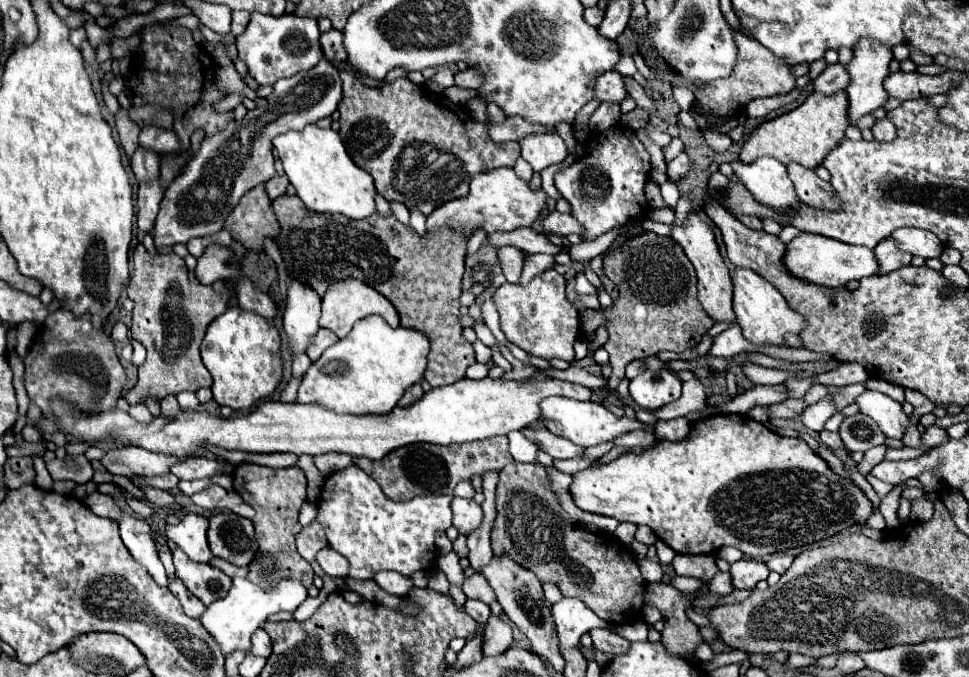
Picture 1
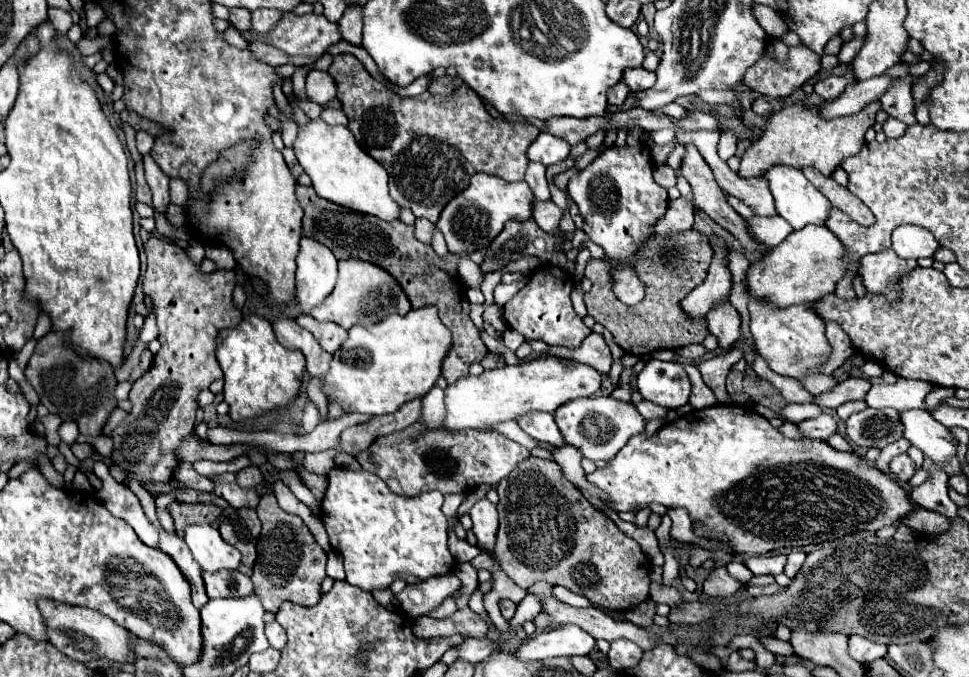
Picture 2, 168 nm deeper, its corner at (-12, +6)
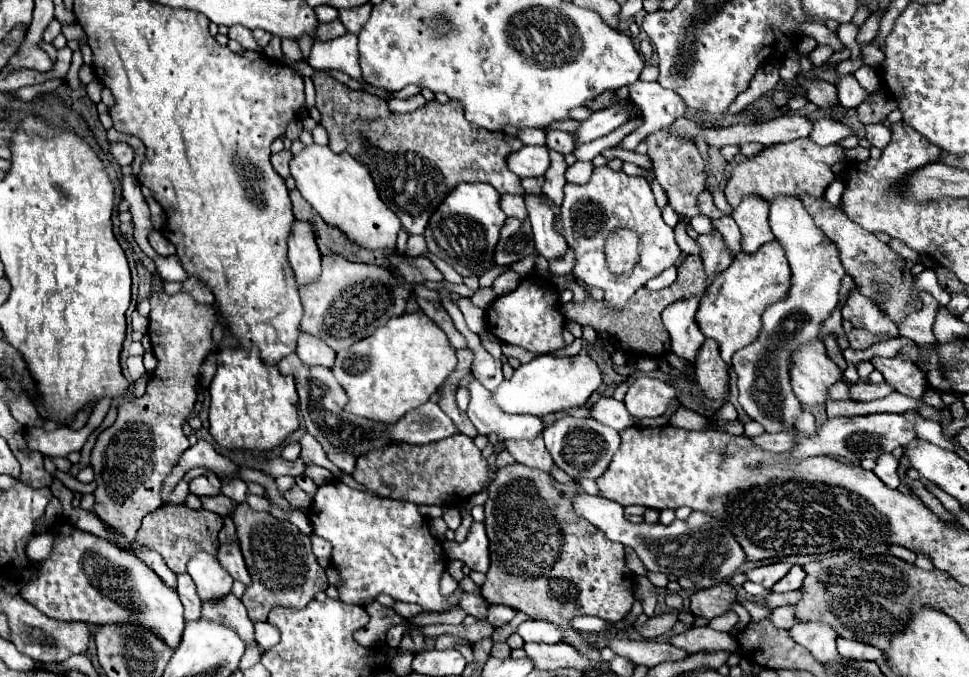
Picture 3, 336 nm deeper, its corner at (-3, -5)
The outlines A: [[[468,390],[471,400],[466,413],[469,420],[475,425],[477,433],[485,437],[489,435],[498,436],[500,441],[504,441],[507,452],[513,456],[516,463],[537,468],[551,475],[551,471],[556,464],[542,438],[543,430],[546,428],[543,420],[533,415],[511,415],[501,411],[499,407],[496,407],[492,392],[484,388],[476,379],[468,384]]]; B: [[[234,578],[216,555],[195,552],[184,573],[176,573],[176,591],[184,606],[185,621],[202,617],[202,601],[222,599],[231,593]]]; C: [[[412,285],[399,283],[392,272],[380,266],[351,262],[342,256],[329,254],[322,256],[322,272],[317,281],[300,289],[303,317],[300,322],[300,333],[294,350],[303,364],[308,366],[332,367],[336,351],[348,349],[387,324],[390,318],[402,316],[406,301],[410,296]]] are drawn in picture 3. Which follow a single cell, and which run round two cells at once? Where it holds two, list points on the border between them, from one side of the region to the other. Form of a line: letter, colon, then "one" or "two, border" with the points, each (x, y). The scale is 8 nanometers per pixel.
A: two, border (541, 436), (539, 435), (533, 440), (506, 439), (504, 441)
B: two, border (186, 571), (192, 579), (195, 591), (201, 601)
C: two, border (300, 331), (318, 336), (335, 351)

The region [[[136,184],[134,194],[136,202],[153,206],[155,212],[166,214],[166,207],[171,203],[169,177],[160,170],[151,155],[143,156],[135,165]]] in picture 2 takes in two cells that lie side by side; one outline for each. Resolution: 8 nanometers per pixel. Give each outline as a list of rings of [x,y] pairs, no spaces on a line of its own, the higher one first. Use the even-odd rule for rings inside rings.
[[[151,155],[143,156],[143,168],[146,184],[152,194],[152,206],[155,212],[166,214],[166,207],[171,203],[169,192],[169,177],[160,170]]]
[[[140,160],[135,165],[135,176],[136,176],[136,184],[134,189],[134,194],[136,197],[136,202],[144,202],[147,203],[147,205],[152,206],[152,194],[148,187],[148,184],[146,184],[146,178],[144,175],[144,168],[143,168],[143,160]]]

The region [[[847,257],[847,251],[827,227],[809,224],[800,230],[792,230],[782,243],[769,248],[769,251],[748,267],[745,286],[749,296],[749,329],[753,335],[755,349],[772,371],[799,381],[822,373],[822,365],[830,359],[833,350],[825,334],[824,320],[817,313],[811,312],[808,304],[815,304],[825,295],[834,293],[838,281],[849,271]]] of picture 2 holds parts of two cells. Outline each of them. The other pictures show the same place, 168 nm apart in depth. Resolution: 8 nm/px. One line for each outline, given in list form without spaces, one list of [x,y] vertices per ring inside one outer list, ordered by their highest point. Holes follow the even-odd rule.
[[[809,224],[800,230],[792,230],[782,243],[769,248],[750,264],[745,275],[748,296],[776,308],[815,304],[825,295],[834,293],[838,281],[847,274],[847,257],[838,238],[825,226]]]
[[[749,298],[748,310],[750,312],[749,329],[755,342],[755,349],[767,362],[772,371],[782,376],[801,381],[808,376],[821,374],[822,365],[832,356],[832,348],[825,334],[825,322],[815,312],[811,312],[808,304],[798,304],[786,308],[776,308],[768,302],[762,302],[757,298]]]

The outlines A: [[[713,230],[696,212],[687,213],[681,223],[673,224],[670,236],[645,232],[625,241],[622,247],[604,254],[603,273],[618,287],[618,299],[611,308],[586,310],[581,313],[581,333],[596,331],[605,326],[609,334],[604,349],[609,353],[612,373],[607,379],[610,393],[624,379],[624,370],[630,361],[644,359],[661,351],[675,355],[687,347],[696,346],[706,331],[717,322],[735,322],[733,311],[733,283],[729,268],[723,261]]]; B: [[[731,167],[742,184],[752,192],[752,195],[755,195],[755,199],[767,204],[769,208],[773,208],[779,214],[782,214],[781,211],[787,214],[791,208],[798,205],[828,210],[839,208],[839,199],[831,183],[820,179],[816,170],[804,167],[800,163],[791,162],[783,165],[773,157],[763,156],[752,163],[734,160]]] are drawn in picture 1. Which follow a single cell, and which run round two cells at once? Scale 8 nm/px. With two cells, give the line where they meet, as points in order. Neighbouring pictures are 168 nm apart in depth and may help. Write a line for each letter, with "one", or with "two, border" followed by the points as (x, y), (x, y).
A: two, border (668, 236), (679, 244), (694, 267), (697, 298), (703, 310), (716, 322)
B: two, border (787, 165), (786, 174), (792, 183), (800, 204)

